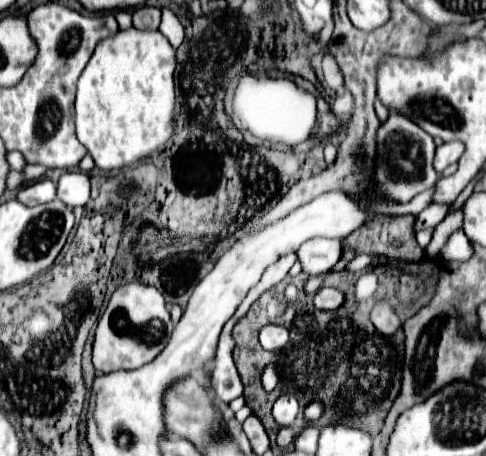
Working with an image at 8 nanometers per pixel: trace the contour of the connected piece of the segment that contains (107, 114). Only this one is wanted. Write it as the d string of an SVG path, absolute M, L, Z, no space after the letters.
M119 30L95 48L77 84L77 138L101 170L125 168L173 136L175 50L157 30Z

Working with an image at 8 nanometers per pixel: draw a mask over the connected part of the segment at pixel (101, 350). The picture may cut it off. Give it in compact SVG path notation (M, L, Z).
M129 282L119 286L101 314L95 340L93 340L93 364L99 374L109 374L117 370L135 370L151 362L169 342L173 332L173 322L165 306L163 294L155 286Z

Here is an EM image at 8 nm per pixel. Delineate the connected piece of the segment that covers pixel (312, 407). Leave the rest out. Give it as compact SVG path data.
M314 400L310 402L304 410L304 417L306 421L314 422L318 420L323 414L323 405Z

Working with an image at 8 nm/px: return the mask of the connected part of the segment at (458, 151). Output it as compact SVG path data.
M457 140L445 142L445 144L437 146L437 152L435 152L435 170L441 174L449 164L453 164L453 162L457 162L461 158L463 150L465 150L463 142L457 142Z

